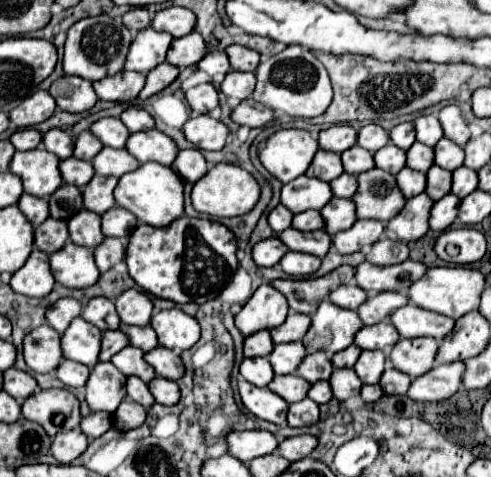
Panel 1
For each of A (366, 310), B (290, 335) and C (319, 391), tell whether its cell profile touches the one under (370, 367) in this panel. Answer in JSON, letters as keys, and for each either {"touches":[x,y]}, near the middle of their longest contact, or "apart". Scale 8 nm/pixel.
{"A":"apart","B":"apart","C":"apart"}

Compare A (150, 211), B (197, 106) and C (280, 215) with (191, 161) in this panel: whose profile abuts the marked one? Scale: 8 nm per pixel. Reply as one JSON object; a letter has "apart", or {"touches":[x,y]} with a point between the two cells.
{"A":{"touches":[177,173]},"B":"apart","C":"apart"}

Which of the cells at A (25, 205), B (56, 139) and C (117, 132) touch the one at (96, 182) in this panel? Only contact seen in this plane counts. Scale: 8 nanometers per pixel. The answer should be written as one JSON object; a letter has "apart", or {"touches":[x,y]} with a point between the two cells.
{"A":"apart","B":"apart","C":"apart"}

